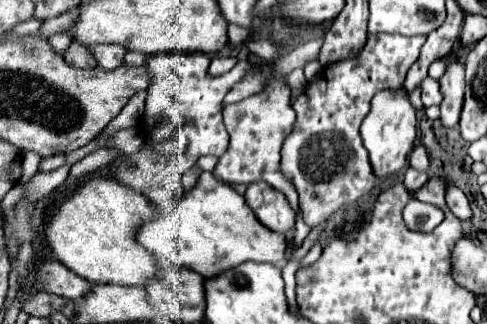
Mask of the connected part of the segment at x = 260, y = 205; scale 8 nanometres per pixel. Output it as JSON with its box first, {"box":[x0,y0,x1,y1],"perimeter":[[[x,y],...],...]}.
{"box":[245,182,295,234],"perimeter":[[[251,182],[245,190],[245,200],[269,230],[285,234],[293,228],[295,212],[287,198],[279,190],[273,190],[267,182]]]}

